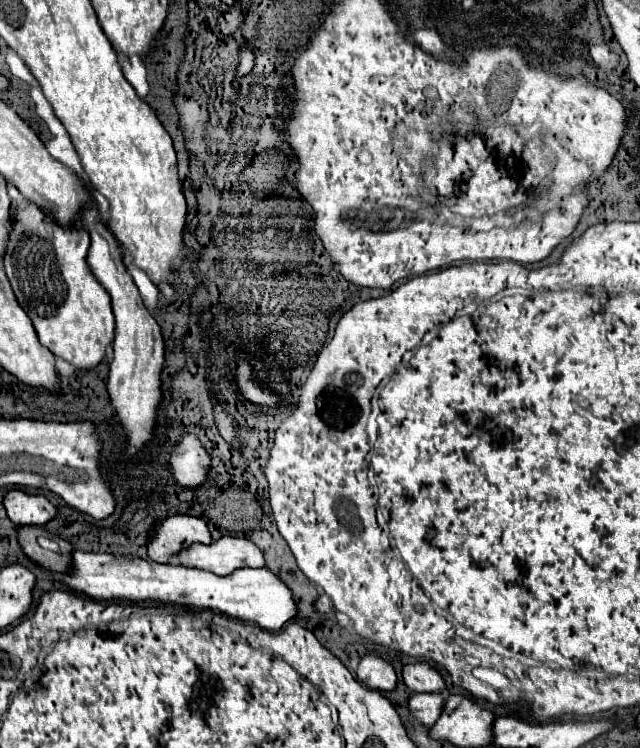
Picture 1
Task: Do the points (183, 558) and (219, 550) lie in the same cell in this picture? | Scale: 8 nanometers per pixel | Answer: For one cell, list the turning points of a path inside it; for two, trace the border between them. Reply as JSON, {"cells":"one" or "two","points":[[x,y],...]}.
{"cells":"one","points":[[202,562]]}

